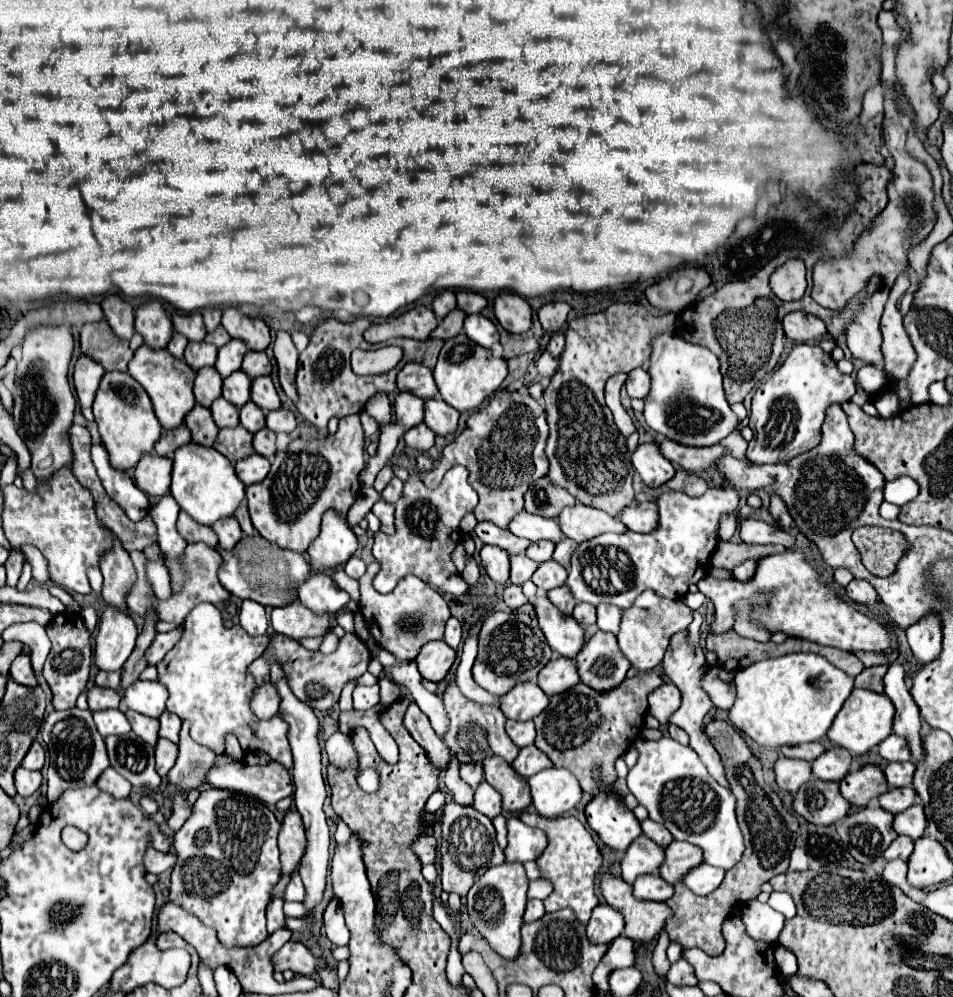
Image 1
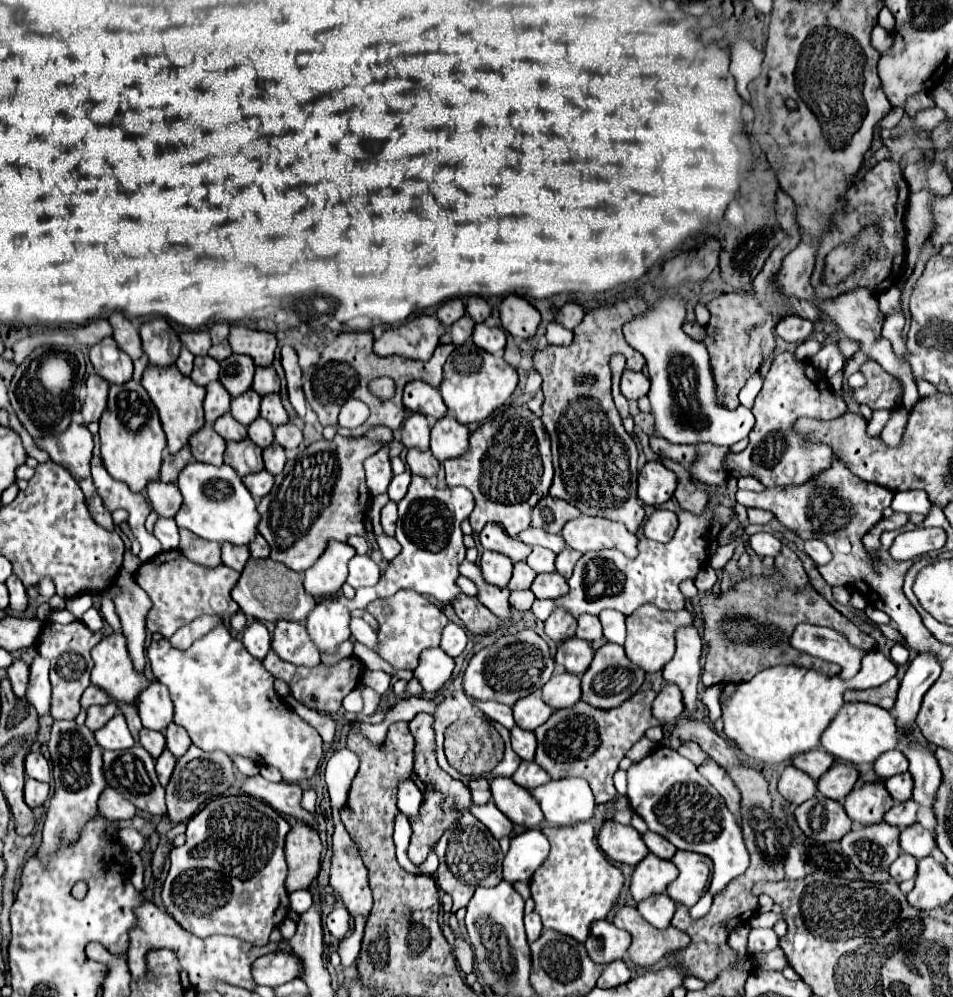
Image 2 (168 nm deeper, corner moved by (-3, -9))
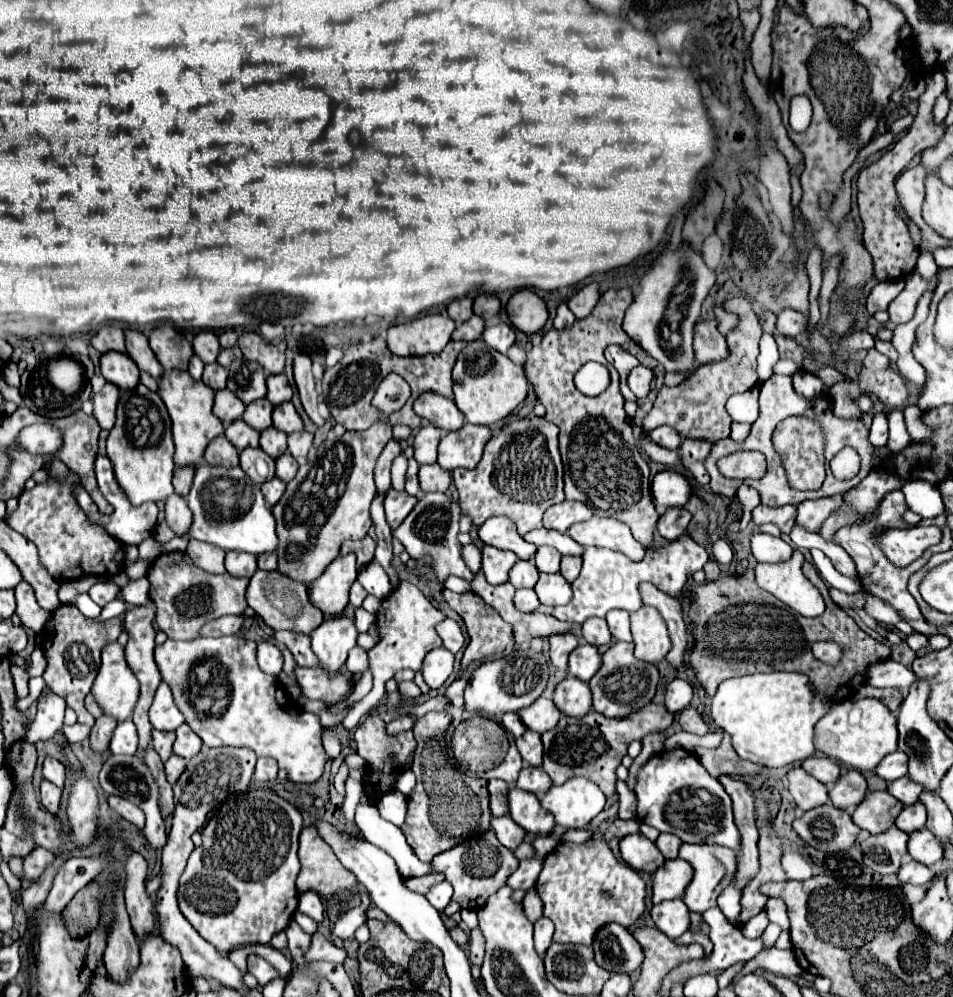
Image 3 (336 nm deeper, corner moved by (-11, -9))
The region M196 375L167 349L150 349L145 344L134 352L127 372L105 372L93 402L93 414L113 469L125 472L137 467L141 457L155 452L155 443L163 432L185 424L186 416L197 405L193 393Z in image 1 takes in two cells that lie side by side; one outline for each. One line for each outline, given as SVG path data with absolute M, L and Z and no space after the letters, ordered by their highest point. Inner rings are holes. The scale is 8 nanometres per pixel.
M143 344L129 361L127 373L130 373L150 396L153 412L157 421L162 424L163 432L185 424L186 416L192 411L193 406L197 405L193 393L197 372L194 372L192 367L184 360L176 359L167 349L150 349L148 345Z
M111 371L102 376L93 402L96 429L113 469L128 471L137 467L140 458L155 452L155 443L163 435L163 427L157 421L150 396L142 385L127 372Z

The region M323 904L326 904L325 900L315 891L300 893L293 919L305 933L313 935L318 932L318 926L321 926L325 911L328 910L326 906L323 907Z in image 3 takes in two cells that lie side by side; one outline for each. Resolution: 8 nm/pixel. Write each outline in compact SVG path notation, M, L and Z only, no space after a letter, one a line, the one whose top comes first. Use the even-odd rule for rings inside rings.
M315 891L302 892L298 897L297 911L312 918L318 927L321 926L325 918L325 911L328 910L326 906L323 907L323 904L326 904L325 900Z
M295 911L293 919L301 926L301 929L303 929L305 933L313 935L315 932L318 932L317 923L315 923L312 918L309 918L309 916L305 916L305 914Z

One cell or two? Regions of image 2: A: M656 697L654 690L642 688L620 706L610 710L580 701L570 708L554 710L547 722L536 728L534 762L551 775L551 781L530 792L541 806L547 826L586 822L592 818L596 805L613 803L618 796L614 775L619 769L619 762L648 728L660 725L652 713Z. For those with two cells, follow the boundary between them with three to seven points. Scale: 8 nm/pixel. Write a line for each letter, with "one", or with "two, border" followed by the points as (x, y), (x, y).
A: two, border (551, 779), (568, 776), (582, 777), (591, 790), (595, 805)

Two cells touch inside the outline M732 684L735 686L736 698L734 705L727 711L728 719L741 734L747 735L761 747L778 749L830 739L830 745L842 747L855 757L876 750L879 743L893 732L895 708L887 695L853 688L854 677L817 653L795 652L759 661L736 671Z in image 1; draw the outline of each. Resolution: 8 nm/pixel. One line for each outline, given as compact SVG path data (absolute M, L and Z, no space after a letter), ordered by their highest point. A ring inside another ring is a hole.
M795 652L766 659L735 672L734 705L727 711L733 727L761 747L821 742L853 691L854 677L847 675L817 653Z
M853 688L852 693L844 701L839 713L830 729L827 731L826 741L830 739L830 745L842 747L848 750L852 756L865 755L876 750L879 743L893 732L893 719L895 708L886 694L873 693L868 689Z

